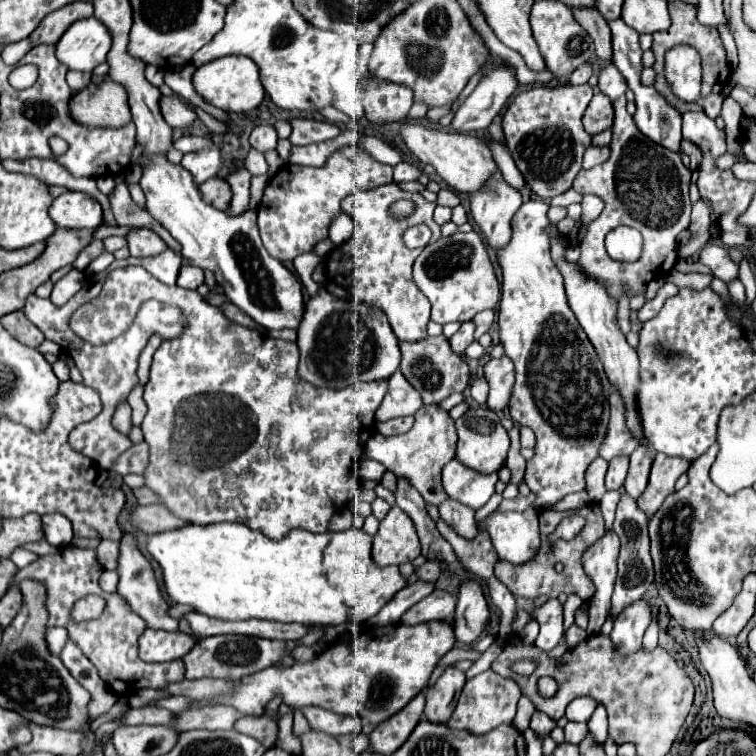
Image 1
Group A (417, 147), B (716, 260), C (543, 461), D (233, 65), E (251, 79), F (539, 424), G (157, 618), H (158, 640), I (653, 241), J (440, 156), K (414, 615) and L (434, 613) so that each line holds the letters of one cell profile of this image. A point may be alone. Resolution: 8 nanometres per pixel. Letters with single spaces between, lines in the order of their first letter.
A J
B
C F
D E
G
H
I
K L

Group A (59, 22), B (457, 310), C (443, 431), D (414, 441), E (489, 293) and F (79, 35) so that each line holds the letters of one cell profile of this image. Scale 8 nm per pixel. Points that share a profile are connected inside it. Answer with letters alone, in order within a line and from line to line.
A
B E
C D
F

